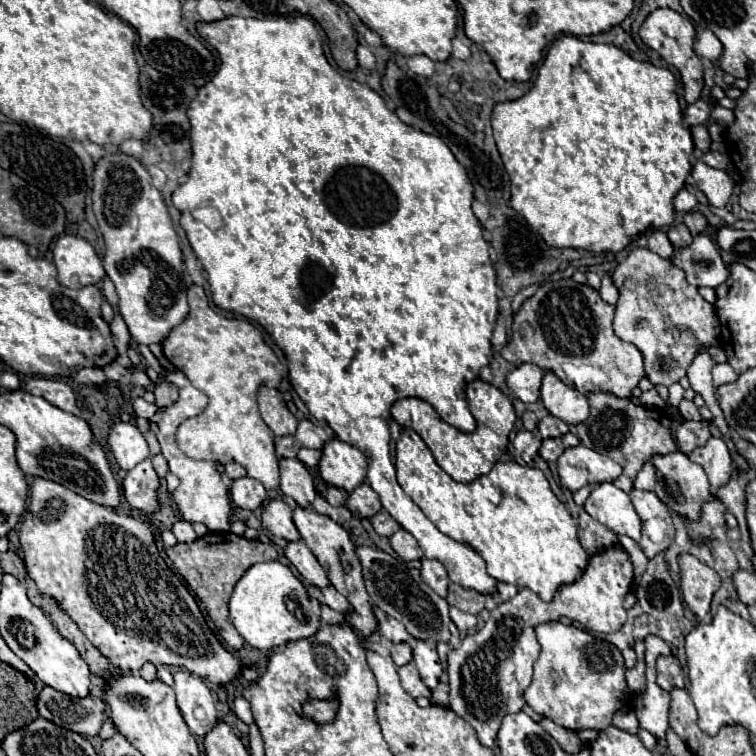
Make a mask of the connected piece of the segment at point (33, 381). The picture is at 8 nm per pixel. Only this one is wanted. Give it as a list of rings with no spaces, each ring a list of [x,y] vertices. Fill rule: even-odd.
[[[30,378],[24,386],[30,394],[34,396],[42,396],[44,400],[48,400],[50,404],[54,404],[56,408],[70,412],[70,414],[80,414],[78,406],[76,406],[76,396],[74,390],[62,382],[62,380],[54,380],[54,378]]]

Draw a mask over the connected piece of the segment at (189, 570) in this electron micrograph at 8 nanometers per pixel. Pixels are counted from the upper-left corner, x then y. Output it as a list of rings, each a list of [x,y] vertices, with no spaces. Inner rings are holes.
[[[208,532],[206,536],[202,536],[194,542],[176,544],[174,548],[168,548],[166,554],[174,562],[176,570],[182,574],[182,578],[186,580],[188,588],[192,592],[196,592],[198,600],[208,610],[208,616],[220,630],[220,636],[226,640],[226,644],[232,646],[234,650],[240,650],[244,646],[244,638],[238,634],[238,630],[234,628],[234,624],[228,618],[228,600],[232,596],[234,584],[242,578],[242,574],[252,564],[278,558],[276,548],[270,544],[264,544],[260,540],[246,540],[244,536],[236,536],[232,532]]]

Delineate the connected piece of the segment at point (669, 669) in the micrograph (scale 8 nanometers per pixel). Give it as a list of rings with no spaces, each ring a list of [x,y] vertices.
[[[660,656],[656,660],[656,676],[658,676],[658,686],[664,688],[666,692],[672,690],[674,686],[684,688],[684,674],[680,668],[680,662],[676,656]]]

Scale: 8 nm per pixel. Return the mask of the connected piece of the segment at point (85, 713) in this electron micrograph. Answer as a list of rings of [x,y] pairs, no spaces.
[[[44,686],[38,696],[38,712],[56,726],[68,728],[82,736],[96,736],[106,720],[108,706],[104,700],[94,696],[70,698],[54,688]]]

